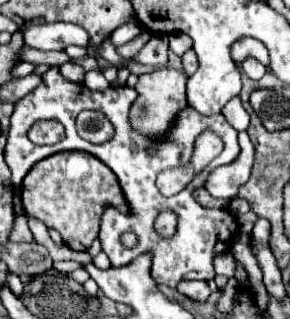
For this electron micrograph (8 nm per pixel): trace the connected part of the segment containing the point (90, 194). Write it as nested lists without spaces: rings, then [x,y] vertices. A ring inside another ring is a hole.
[[[83,151],[55,153],[39,161],[23,179],[21,201],[27,215],[43,221],[47,229],[59,231],[63,243],[73,251],[87,251],[97,239],[105,203],[111,203],[123,213],[129,211],[129,203],[115,173],[97,157]]]

